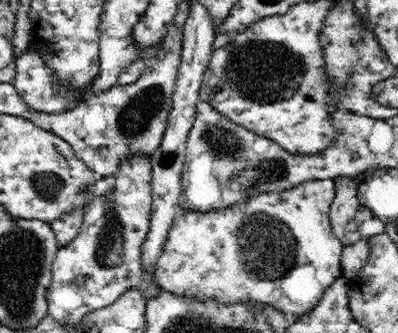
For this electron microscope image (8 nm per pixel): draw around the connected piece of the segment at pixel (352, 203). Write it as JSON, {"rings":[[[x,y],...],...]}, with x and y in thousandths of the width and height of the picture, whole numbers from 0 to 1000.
{"rings":[[[854,532],[847,547],[847,586],[829,628],[837,694],[864,742],[879,739],[915,715],[902,697],[892,658],[894,631],[907,619],[907,601],[894,586],[899,562],[889,562],[882,535]]]}

